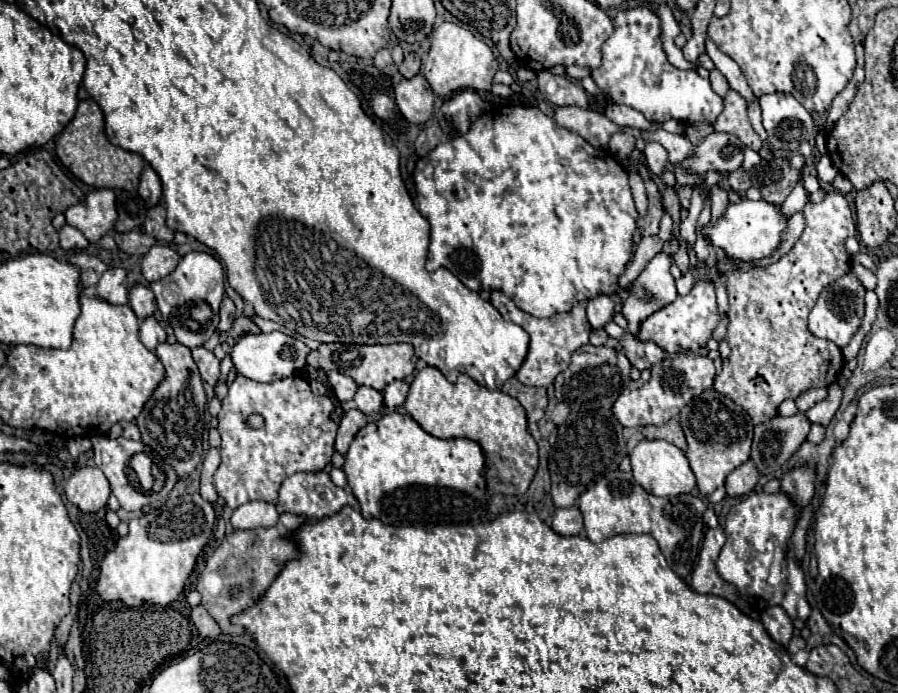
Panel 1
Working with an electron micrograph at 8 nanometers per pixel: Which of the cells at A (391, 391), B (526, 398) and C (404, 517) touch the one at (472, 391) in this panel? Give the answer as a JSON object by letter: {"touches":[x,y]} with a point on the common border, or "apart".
{"A":{"touches":[406,395]},"B":{"touches":[515,399]},"C":{"touches":[457,437]}}

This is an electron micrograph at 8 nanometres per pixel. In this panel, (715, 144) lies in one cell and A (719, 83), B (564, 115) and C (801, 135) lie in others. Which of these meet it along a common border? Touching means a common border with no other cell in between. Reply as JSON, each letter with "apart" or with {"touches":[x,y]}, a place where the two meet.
{"A":"apart","B":"apart","C":"apart"}

